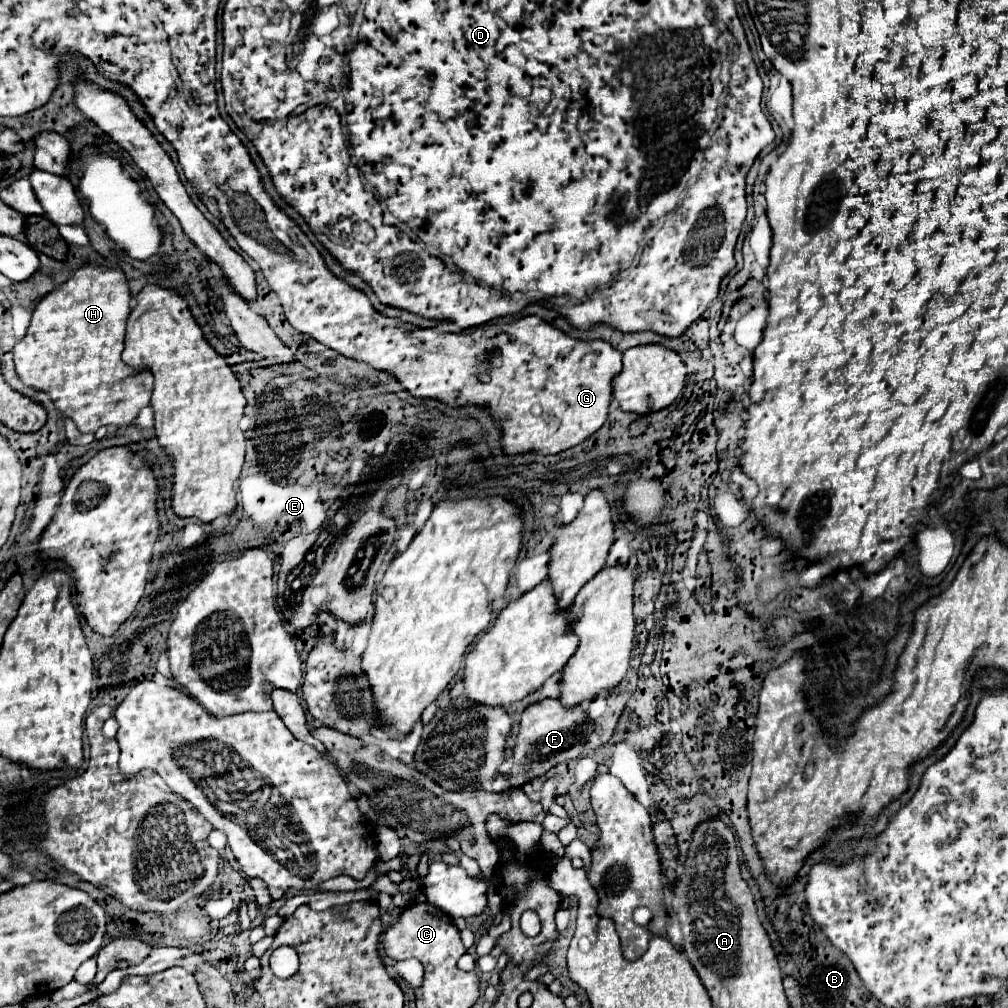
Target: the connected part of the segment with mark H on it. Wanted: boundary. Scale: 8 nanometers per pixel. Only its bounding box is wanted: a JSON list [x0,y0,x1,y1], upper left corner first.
[14,266,154,432]

